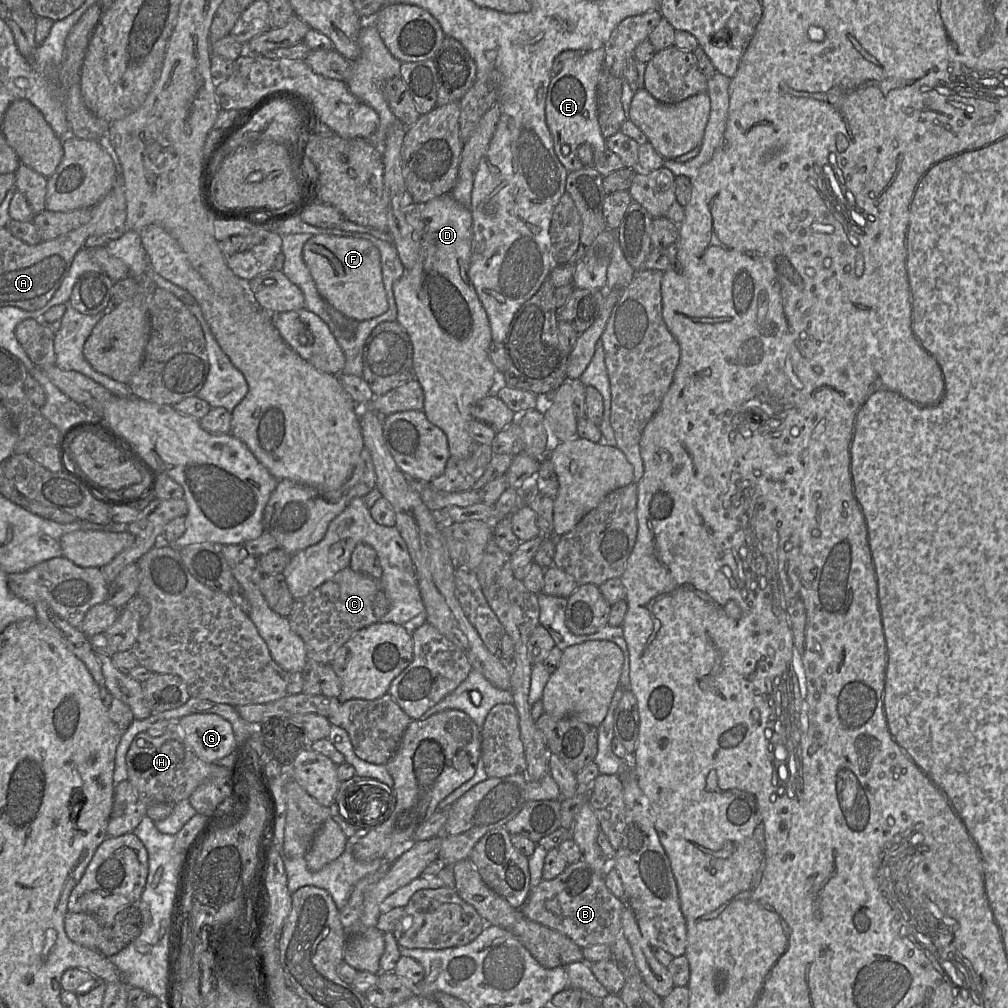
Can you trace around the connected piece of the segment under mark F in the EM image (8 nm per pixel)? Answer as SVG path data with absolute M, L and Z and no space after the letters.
M313 235L303 247L303 260L322 298L345 316L365 321L389 309L379 250L368 240L334 235Z

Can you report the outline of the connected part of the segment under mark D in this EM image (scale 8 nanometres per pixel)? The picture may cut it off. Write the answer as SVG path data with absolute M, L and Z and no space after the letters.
M446 193L422 205L422 216L425 230L417 262L393 285L397 322L406 330L413 344L415 379L424 391L423 411L427 419L446 434L451 456L466 458L476 444L468 431L468 424L473 419L471 406L489 395L501 372L490 359L492 334L489 319L468 276L473 239L470 209L458 203L451 193Z

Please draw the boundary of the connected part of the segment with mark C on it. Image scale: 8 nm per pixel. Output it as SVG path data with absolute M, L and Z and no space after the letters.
M348 566L307 596L295 600L287 618L292 629L303 640L308 659L320 664L330 664L339 648L355 632L377 623L389 607L390 602L379 580Z

